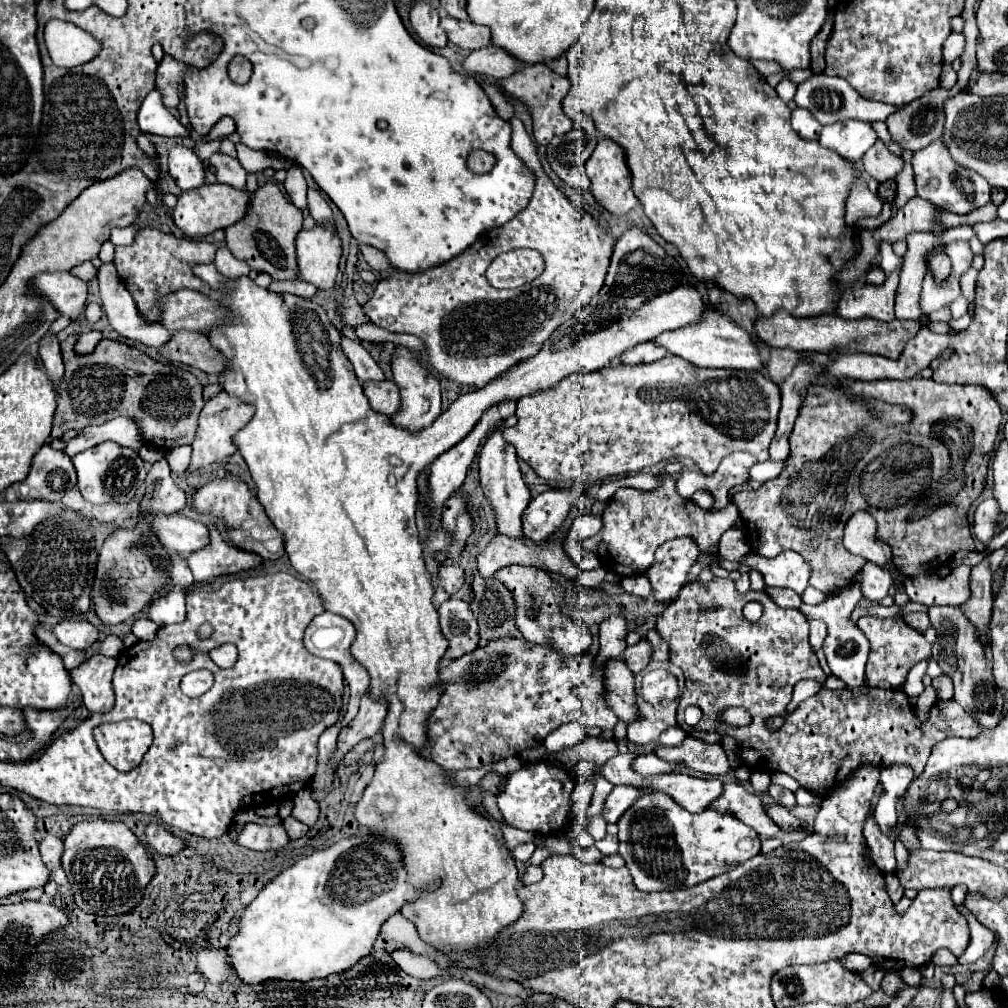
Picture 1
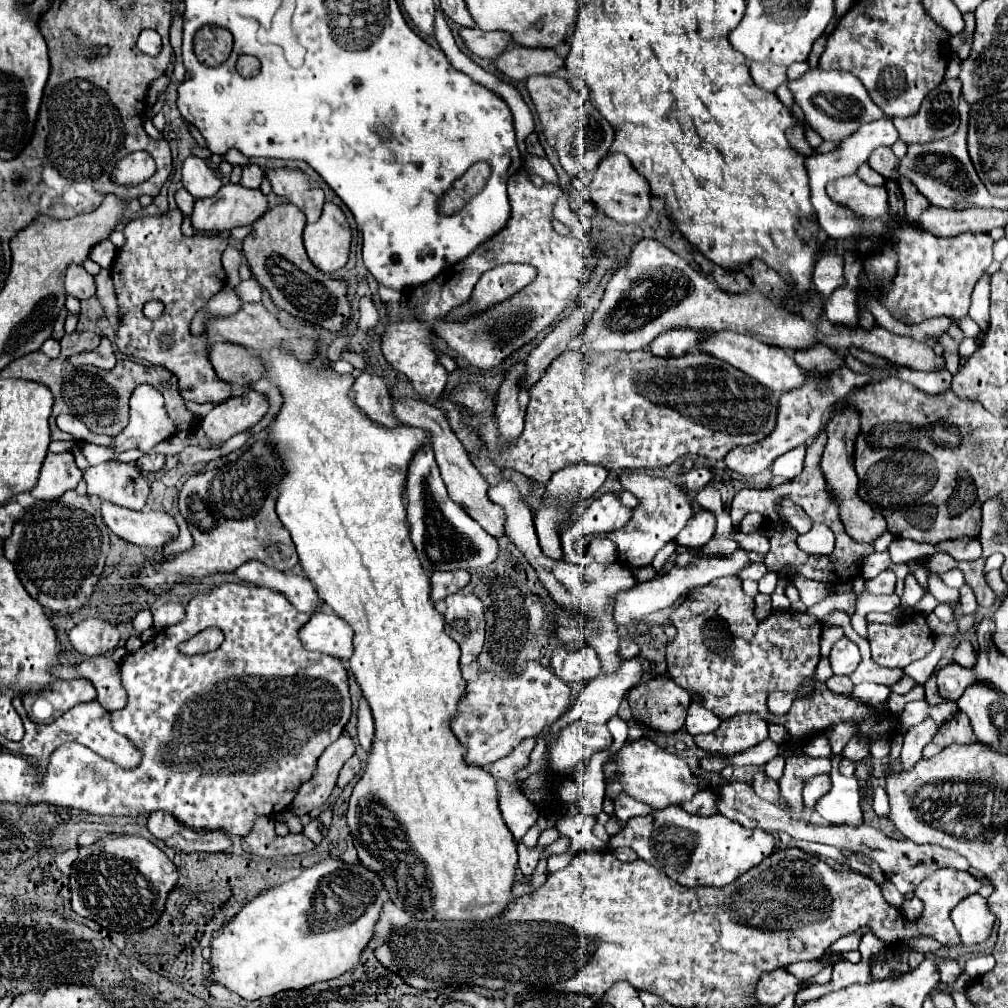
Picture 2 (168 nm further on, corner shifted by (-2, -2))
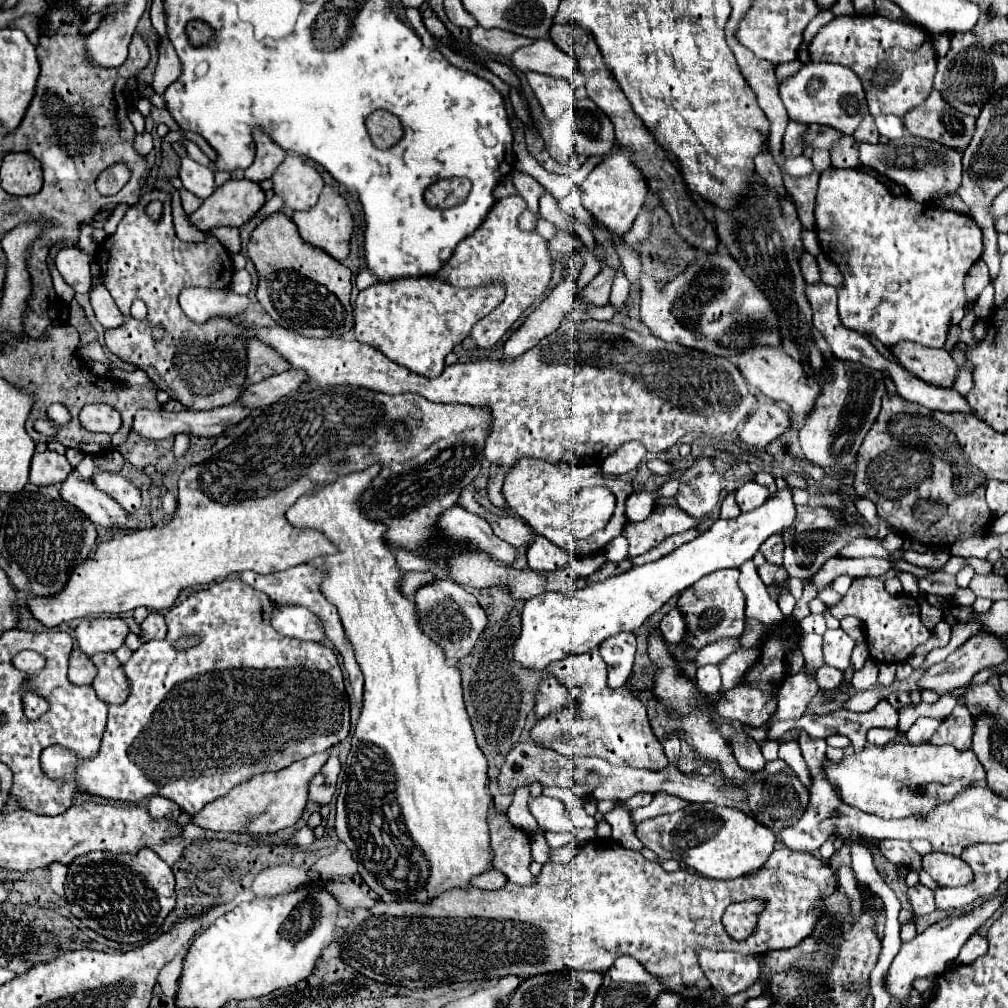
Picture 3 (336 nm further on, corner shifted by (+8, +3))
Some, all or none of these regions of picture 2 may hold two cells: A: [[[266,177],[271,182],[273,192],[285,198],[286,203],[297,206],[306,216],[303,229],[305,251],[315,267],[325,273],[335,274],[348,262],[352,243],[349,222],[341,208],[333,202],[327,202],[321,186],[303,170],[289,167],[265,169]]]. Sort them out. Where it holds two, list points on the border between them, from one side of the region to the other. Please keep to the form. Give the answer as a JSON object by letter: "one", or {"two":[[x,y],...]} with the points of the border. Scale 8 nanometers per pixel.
{"A":{"two":[[326,201],[323,204],[320,216],[315,221],[306,223]]}}

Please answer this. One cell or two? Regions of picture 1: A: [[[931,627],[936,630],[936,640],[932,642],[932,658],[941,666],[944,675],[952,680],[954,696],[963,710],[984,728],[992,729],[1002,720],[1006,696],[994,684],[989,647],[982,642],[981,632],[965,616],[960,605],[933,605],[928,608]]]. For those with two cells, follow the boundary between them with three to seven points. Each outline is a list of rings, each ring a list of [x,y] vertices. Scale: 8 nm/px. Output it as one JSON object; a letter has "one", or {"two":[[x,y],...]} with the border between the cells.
{"A":"one"}

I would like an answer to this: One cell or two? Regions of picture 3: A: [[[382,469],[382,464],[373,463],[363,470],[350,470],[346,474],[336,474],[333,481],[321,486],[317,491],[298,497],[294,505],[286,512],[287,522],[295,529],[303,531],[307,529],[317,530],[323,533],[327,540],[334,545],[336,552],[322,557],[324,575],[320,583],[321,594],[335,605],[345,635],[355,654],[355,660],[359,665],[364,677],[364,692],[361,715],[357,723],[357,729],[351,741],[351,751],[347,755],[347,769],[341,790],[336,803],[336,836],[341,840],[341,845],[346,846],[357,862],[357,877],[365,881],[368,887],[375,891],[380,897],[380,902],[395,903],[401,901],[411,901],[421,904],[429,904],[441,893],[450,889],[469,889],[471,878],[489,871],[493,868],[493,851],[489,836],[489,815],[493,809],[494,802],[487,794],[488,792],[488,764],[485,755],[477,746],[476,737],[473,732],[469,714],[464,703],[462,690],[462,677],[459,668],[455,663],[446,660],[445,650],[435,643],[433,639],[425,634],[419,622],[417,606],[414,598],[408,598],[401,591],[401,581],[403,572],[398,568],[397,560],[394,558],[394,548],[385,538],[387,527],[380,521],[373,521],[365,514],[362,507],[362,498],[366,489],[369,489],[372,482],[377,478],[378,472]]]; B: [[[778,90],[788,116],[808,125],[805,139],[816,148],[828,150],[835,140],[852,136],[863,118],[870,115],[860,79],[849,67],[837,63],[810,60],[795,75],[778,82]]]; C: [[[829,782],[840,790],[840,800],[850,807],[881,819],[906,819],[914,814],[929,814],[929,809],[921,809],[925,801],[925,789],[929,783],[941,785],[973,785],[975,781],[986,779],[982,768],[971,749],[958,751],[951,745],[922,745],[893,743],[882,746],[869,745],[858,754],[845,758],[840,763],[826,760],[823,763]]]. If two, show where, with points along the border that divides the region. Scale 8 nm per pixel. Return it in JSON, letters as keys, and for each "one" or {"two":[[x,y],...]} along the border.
{"A":"one","B":{"two":[[808,126],[811,123],[830,126],[842,135]]},"C":"one"}

